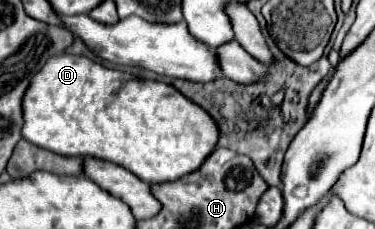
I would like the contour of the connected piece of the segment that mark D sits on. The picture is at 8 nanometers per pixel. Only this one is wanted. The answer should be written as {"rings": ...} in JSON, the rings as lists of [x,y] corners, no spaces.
{"rings":[[[67,53],[55,55],[37,75],[33,75],[33,83],[29,83],[29,91],[25,91],[23,109],[25,123],[21,135],[25,141],[61,155],[89,155],[113,161],[145,183],[175,181],[193,173],[217,147],[219,137],[217,123],[207,115],[207,111],[189,101],[175,87],[159,81],[143,81],[131,73],[109,69],[87,57]]]}

